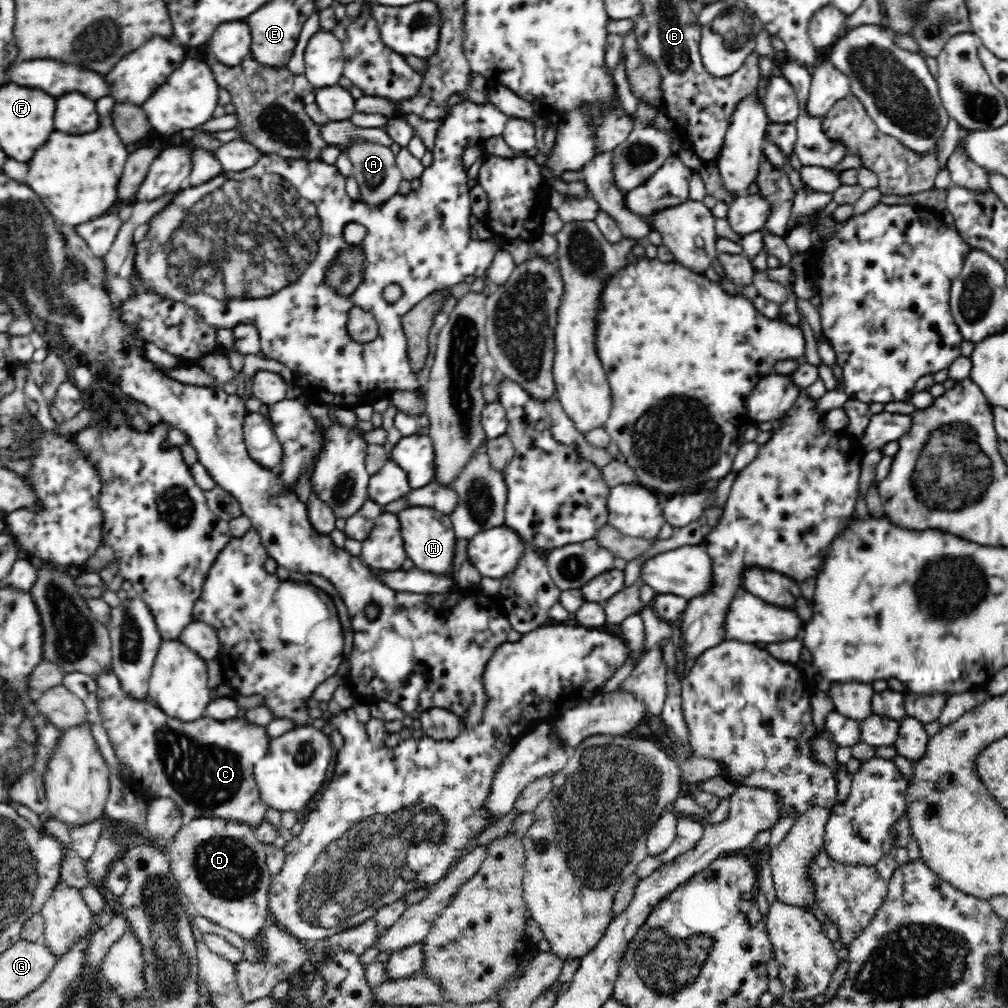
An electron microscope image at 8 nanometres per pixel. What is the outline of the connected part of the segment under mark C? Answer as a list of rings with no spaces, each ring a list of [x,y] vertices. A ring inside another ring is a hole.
[[[105,669],[94,676],[98,686],[99,714],[115,754],[122,764],[129,768],[128,781],[131,787],[144,799],[170,798],[181,810],[185,821],[200,817],[238,820],[253,828],[265,818],[266,803],[262,801],[260,789],[255,781],[254,767],[268,752],[271,738],[267,728],[247,722],[246,718],[232,718],[218,721],[203,717],[194,721],[182,721],[165,714],[145,700],[127,696],[113,670]]]

